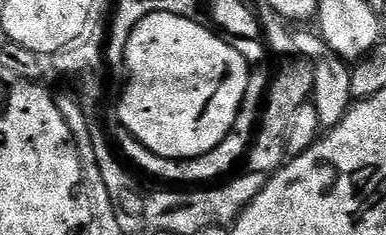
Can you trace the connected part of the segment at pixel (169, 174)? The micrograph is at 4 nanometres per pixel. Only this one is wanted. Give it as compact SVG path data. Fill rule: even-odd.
M254 94L247 95L242 102L242 108L238 112L236 122L230 128L230 133L216 145L211 152L205 152L203 156L195 156L193 160L169 160L163 156L152 154L137 138L126 128L119 127L117 147L122 147L121 155L125 157L131 165L143 168L150 176L159 176L162 180L175 180L178 186L202 186L207 182L218 182L227 174L233 173L238 163L243 163L244 157L252 147L252 141L256 135L256 129L260 123L260 100ZM234 168L234 169L233 169ZM226 172L226 173L225 173ZM223 175L223 176L222 176Z

